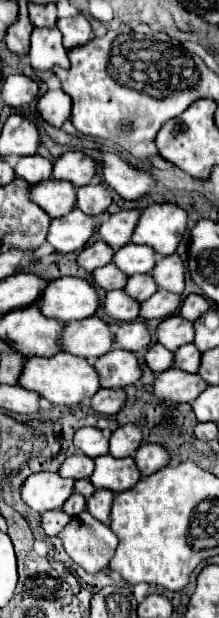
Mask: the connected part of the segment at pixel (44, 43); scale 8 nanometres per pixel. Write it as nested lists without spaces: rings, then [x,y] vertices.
[[[34,28],[28,58],[32,68],[42,72],[52,70],[54,66],[60,66],[64,70],[70,68],[66,50],[62,46],[62,34],[58,34],[58,28],[50,28],[50,30]]]

